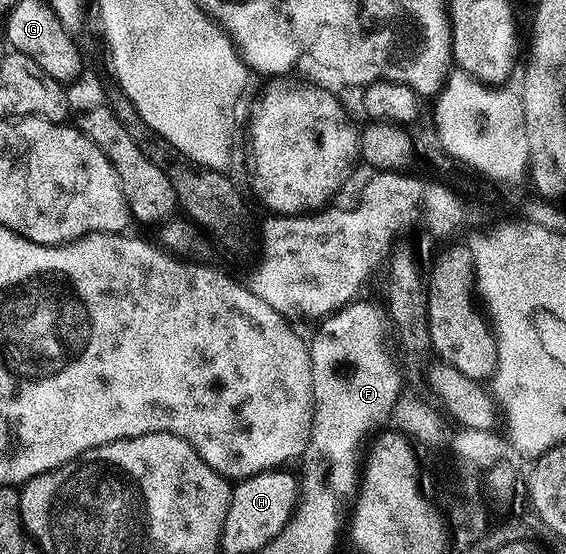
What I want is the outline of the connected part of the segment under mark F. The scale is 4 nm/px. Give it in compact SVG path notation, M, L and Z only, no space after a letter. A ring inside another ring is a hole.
M355 299L337 312L330 313L317 325L318 333L308 340L314 379L314 429L310 432L308 457L310 456L310 464L314 470L322 467L322 460L329 449L350 450L351 445L355 445L361 438L369 441L373 435L371 433L374 431L377 433L383 427L381 424L391 419L398 396L404 389L403 369L396 356L394 361L394 356L386 345L386 339L389 336L391 339L392 336L392 325L388 319L387 309L383 305L381 308L370 300L362 299Z

